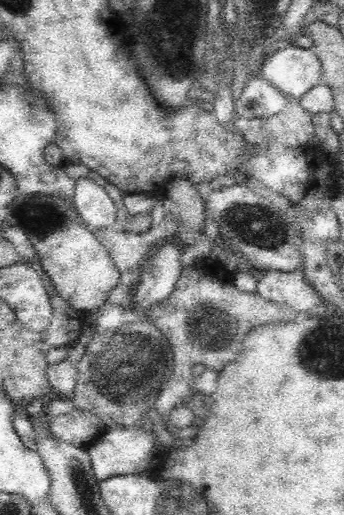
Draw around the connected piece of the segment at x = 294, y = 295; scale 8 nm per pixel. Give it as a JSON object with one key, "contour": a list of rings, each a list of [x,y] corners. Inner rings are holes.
{"contour":[[[300,267],[290,272],[262,271],[257,282],[257,293],[266,300],[291,306],[300,318],[313,315],[322,302],[316,289],[305,280]]]}

